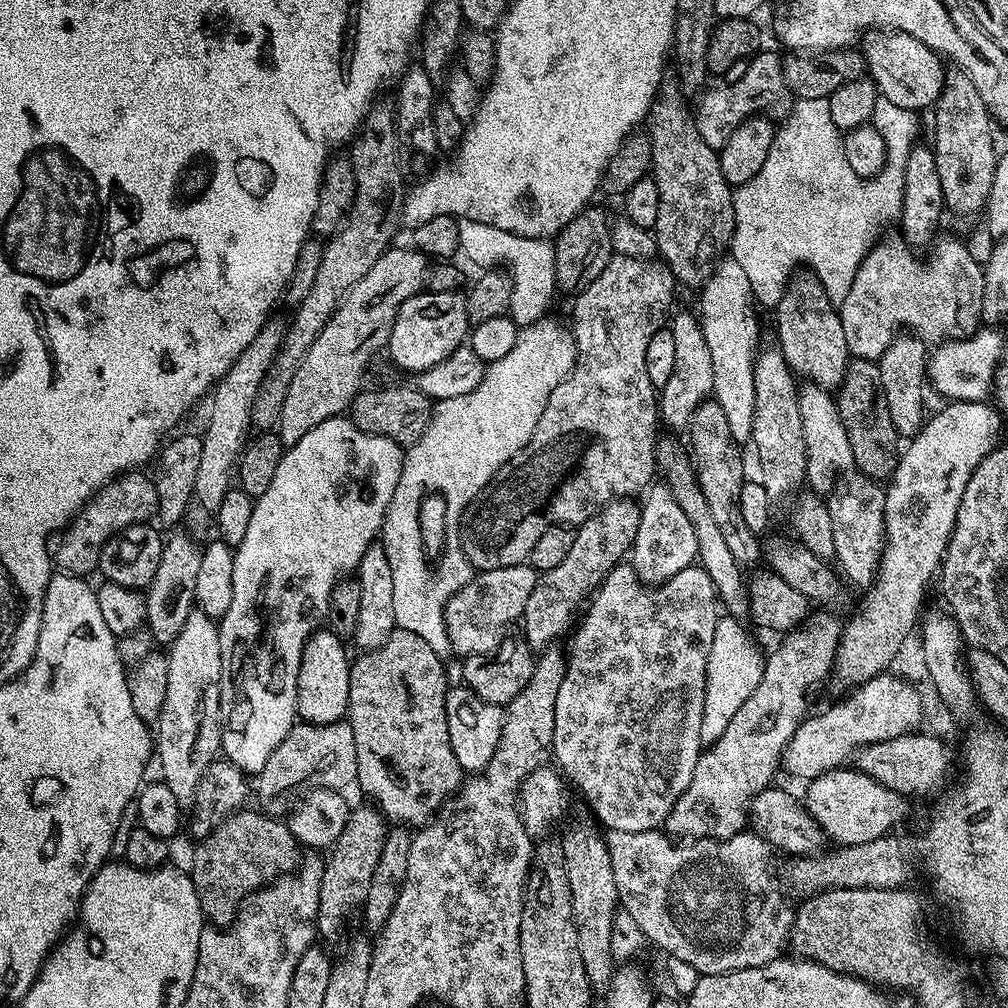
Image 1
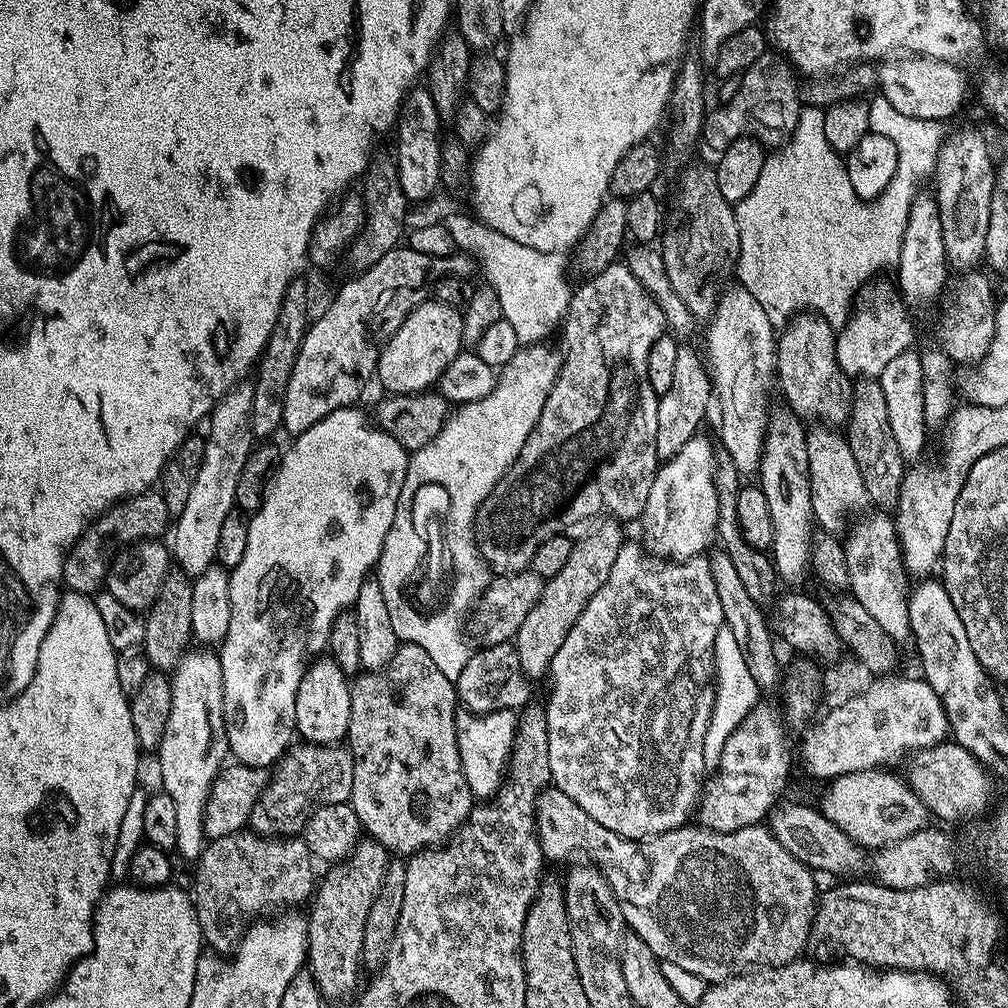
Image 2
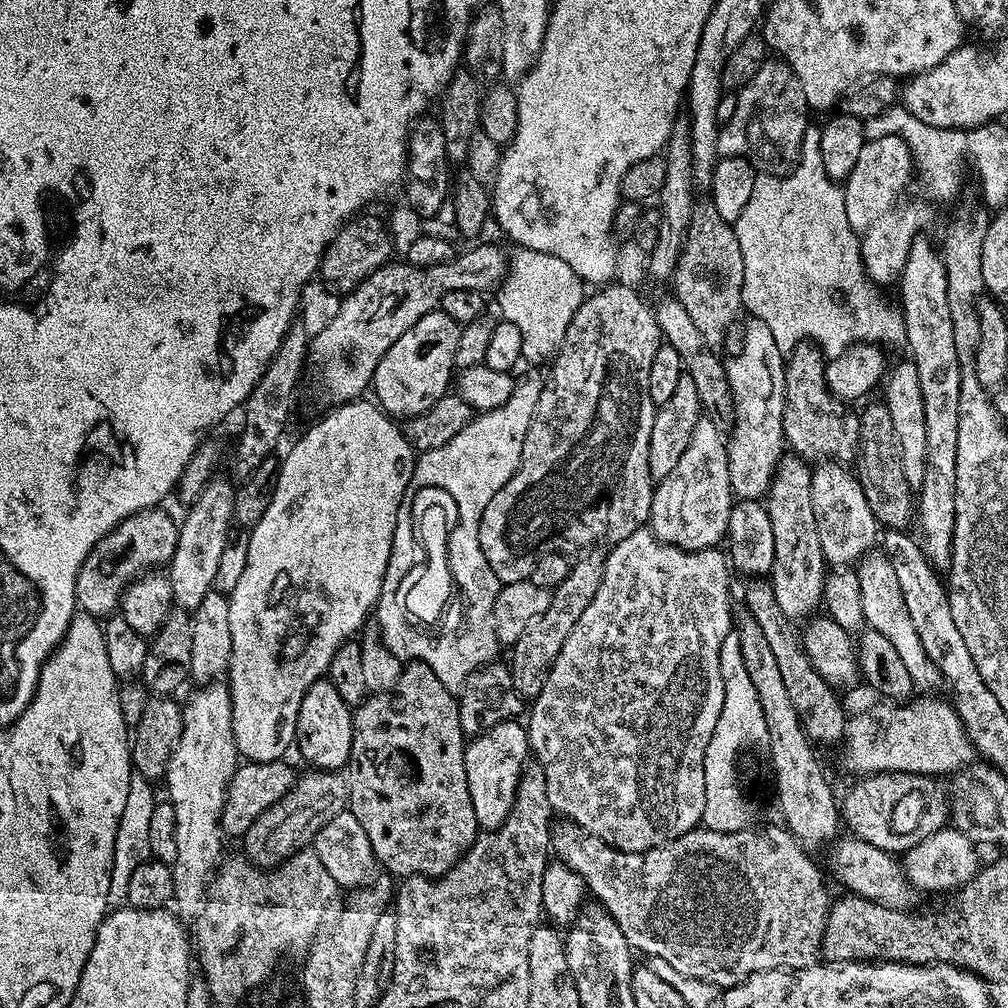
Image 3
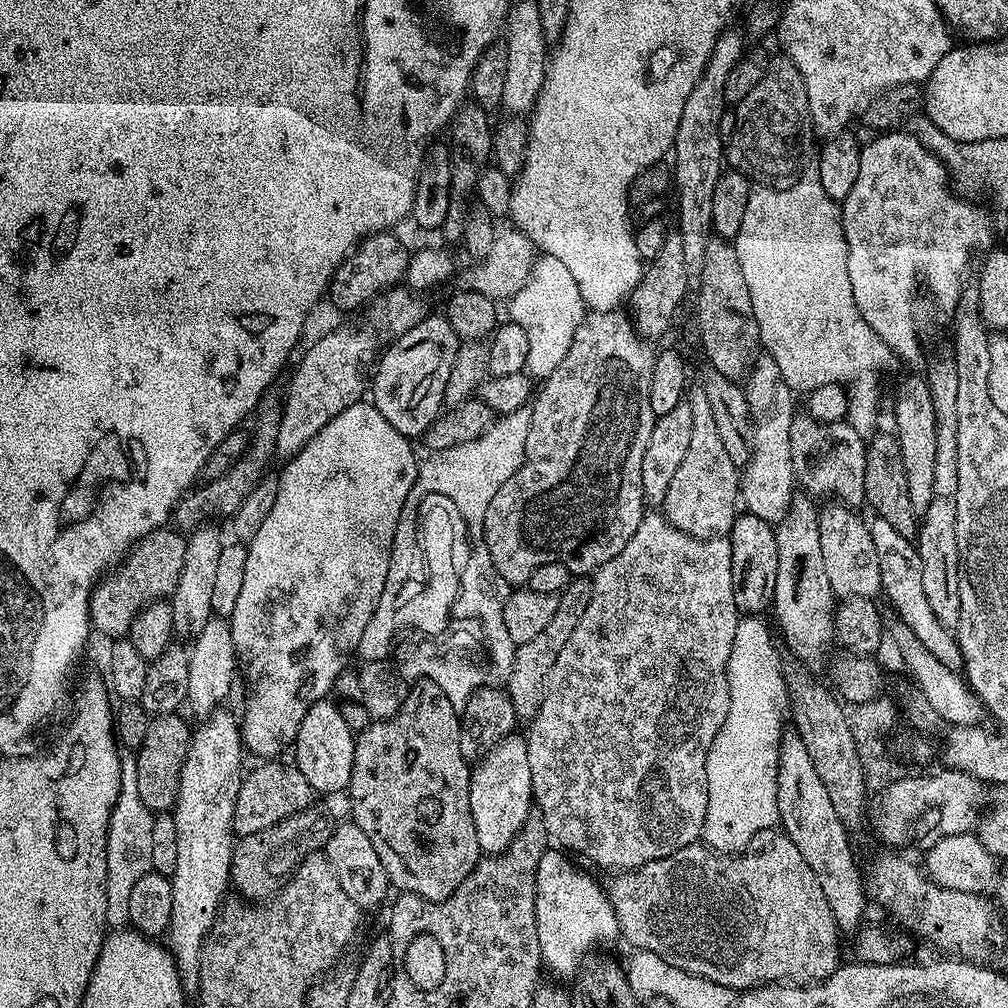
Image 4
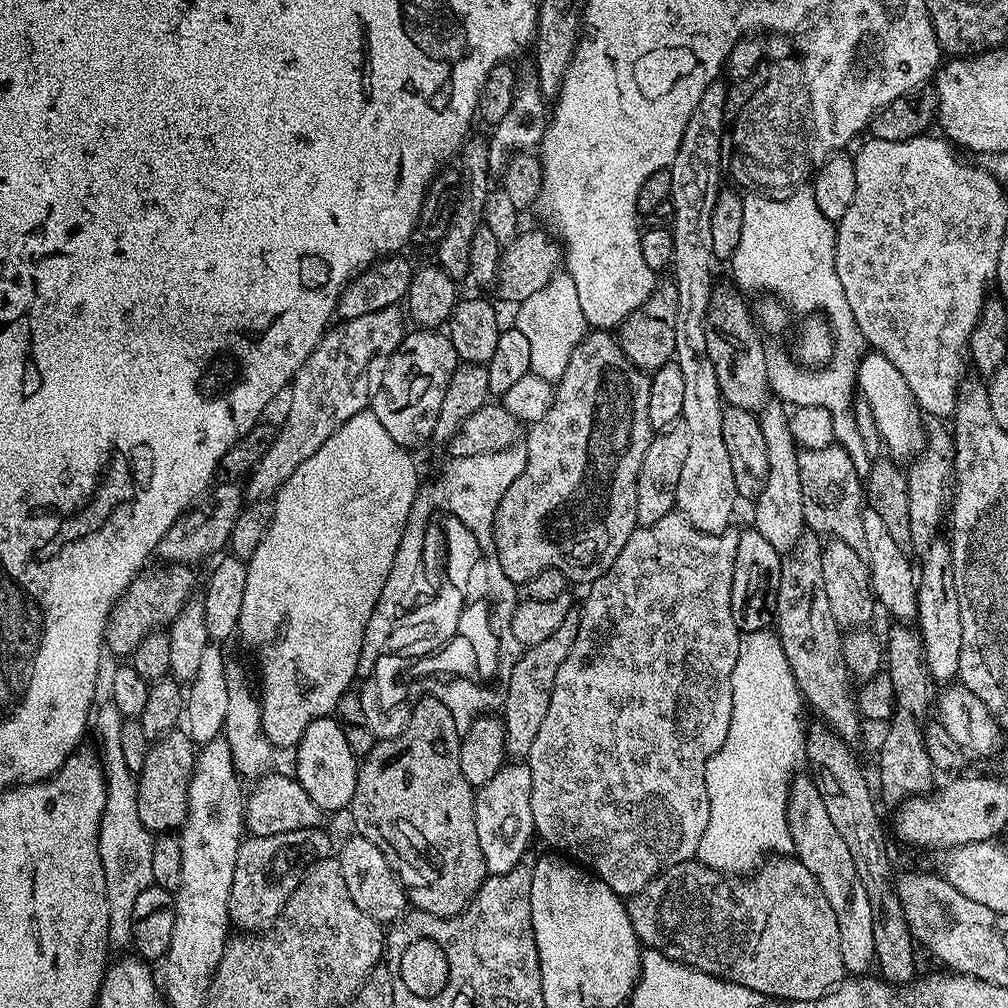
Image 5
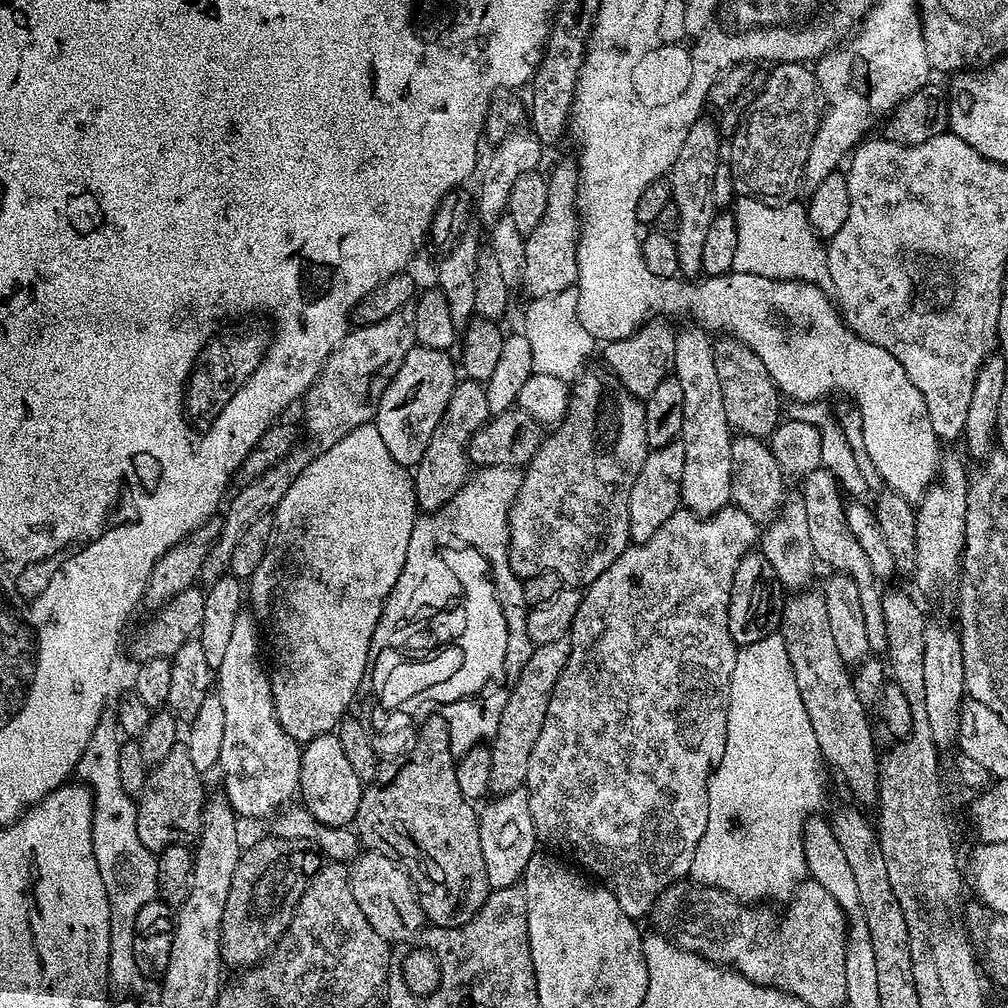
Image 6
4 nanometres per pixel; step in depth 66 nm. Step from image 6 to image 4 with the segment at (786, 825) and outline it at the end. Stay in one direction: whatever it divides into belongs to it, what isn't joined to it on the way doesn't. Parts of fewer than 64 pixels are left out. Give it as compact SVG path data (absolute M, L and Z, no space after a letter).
M766 629L757 630L756 644L737 642L733 646L728 663L728 685L730 710L726 710L726 722L722 722L722 730L718 730L706 754L708 801L702 840L716 852L740 854L759 832L775 829L780 822L780 707L785 707L786 689L780 656Z

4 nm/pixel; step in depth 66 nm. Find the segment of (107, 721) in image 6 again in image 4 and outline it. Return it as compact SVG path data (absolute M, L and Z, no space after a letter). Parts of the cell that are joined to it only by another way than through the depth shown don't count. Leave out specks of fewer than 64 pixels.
M126 747L119 749L120 774L119 794L111 811L107 832L106 868L107 868L107 908L106 920L109 927L121 929L129 923L129 904L131 891L143 874L151 871L151 831L155 815L149 810L138 789L138 770L135 753Z

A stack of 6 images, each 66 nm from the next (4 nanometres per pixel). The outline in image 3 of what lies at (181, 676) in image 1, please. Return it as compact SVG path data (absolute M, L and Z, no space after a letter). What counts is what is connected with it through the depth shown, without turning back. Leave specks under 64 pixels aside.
M223 679L201 683L182 704L182 732L170 754L166 781L167 803L174 806L178 858L170 865L174 878L172 900L181 917L195 918L204 905L208 881L221 859L220 815L227 788L238 767L232 729L232 699Z

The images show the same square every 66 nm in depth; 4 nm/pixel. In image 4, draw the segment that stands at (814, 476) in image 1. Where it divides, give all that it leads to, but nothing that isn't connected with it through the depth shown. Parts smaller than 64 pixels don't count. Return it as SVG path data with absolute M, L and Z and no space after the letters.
M846 506L822 508L819 513L819 537L826 578L835 597L841 599L877 599L882 592L881 571L878 570L871 527Z

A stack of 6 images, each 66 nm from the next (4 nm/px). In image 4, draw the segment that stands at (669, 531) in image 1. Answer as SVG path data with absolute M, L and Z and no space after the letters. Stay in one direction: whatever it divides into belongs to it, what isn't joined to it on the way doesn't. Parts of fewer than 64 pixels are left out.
M693 387L686 403L694 414L690 450L686 450L686 458L682 466L678 466L678 471L670 482L670 490L666 490L662 515L678 530L699 540L724 538L729 535L738 515L741 473L738 466L730 462L726 446L722 446L722 438L718 435L718 429L714 427L714 414L710 410L710 402L706 402L703 387Z

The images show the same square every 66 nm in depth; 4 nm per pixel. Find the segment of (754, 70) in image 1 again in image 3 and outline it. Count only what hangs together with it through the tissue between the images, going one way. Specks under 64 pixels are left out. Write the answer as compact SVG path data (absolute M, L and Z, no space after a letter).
M769 58L764 61L762 70L758 70L758 74L754 74L748 85L739 89L735 96L732 117L720 124L717 157L743 156L772 174L784 174L795 168L804 135L810 127L810 109L798 74L794 74L784 60Z

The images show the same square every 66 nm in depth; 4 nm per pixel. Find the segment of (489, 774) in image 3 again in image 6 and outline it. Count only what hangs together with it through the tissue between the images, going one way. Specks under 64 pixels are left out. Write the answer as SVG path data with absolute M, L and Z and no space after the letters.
M527 787L515 788L512 792L505 792L492 799L489 799L483 805L485 808L481 807L478 812L480 818L478 838L482 838L482 858L486 862L489 889L510 888L523 881L526 866L532 855L538 851L536 827L530 814Z

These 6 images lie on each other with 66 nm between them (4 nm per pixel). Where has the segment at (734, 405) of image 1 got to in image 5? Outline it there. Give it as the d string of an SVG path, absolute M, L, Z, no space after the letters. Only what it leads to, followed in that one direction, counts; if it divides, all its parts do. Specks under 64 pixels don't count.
M772 398L760 409L758 419L762 426L762 438L766 440L766 458L768 473L760 495L755 497L756 521L755 529L774 546L781 554L792 551L800 537L805 535L806 525L802 514L802 481L798 478L798 458L800 452L792 439L792 431L788 425L790 412L781 401Z

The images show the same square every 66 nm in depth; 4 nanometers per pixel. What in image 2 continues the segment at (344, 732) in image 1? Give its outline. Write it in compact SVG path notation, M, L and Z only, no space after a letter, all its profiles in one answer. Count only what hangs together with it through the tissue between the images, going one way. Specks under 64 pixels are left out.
M297 743L289 747L275 765L264 793L253 808L251 831L267 838L291 837L301 831L306 817L313 810L327 804L349 803L353 786L354 762L347 747Z

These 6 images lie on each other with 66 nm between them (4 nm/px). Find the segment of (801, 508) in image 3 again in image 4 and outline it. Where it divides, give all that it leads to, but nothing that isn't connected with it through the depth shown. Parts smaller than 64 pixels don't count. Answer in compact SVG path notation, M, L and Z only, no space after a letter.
M796 494L792 497L792 505L788 507L788 513L783 520L775 525L775 533L778 548L778 570L774 581L774 592L771 607L776 608L776 620L780 623L780 630L784 634L784 640L788 648L797 656L799 663L809 672L819 673L823 666L828 651L834 646L836 636L834 617L834 595L830 581L826 578L825 563L822 562L821 539L819 537L819 516L817 506L807 495Z

